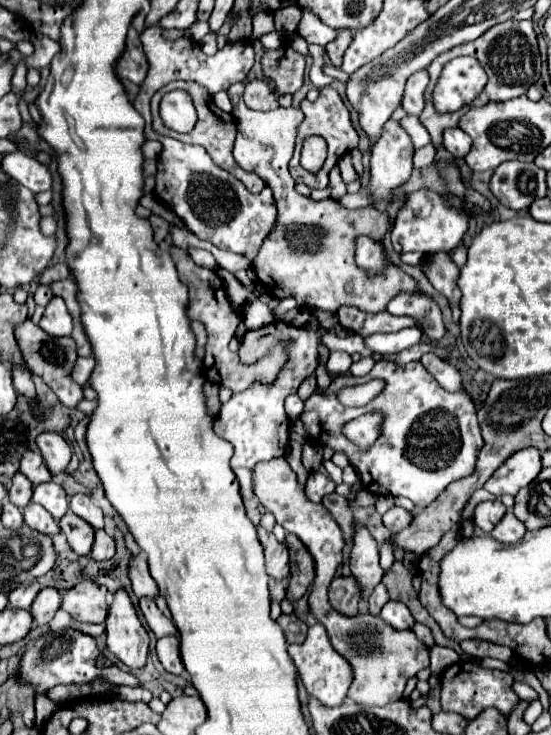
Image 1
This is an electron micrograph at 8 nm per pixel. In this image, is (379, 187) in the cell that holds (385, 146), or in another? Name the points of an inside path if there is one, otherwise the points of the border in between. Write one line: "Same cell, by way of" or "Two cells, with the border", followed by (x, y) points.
Same cell, by way of (381, 167)

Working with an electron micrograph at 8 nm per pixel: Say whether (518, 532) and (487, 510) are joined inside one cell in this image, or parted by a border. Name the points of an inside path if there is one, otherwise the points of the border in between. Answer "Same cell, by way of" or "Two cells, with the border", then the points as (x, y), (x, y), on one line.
Two cells, with the border (489, 536), (489, 534), (492, 532), (492, 529), (494, 529), (494, 527), (496, 527), (496, 525), (502, 520), (502, 517), (504, 517), (508, 510)

